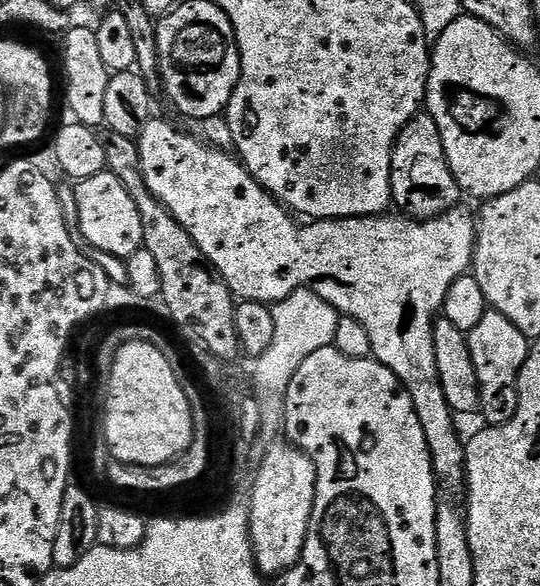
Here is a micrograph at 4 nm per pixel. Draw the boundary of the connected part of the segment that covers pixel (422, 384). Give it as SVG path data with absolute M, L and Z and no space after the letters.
M153 117L141 129L138 137L139 156L141 157L141 169L145 177L145 185L181 221L185 233L197 241L201 253L211 263L211 266L223 276L227 282L227 288L231 290L232 296L236 300L246 301L248 303L266 303L274 305L285 297L289 297L294 291L306 289L312 291L321 301L325 301L334 311L338 311L340 316L353 318L355 321L361 321L369 333L371 342L371 355L385 369L389 369L401 381L401 385L409 393L413 401L413 409L417 409L417 417L421 421L421 429L425 429L425 441L431 450L431 464L435 470L435 478L438 486L443 487L451 495L462 496L465 491L467 481L467 452L465 450L464 436L459 436L459 431L455 428L457 416L452 411L449 401L445 401L445 389L441 389L441 377L437 373L437 353L435 352L435 320L443 310L443 302L453 285L463 275L472 270L473 260L475 258L475 232L477 230L477 219L474 214L463 211L462 206L457 206L452 211L446 211L444 215L438 215L432 219L412 219L402 213L384 213L381 215L366 215L365 217L353 217L352 219L317 219L304 222L302 227L300 220L293 217L292 212L284 207L274 195L271 195L251 176L250 171L243 166L242 162L234 154L226 155L223 151L218 151L215 147L210 147L207 143L202 143L199 139L194 139L191 135L186 135L179 127L174 127L167 119Z

